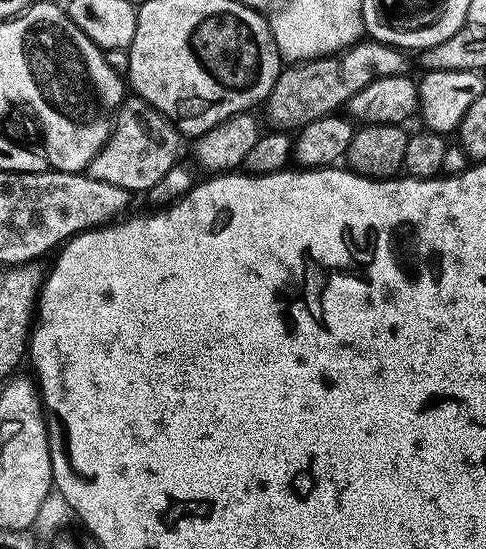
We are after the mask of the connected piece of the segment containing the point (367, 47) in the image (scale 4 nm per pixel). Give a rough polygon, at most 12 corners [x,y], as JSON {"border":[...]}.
{"border":[[368,37],[285,66],[269,124],[339,112],[378,77],[405,74],[401,48]]}

